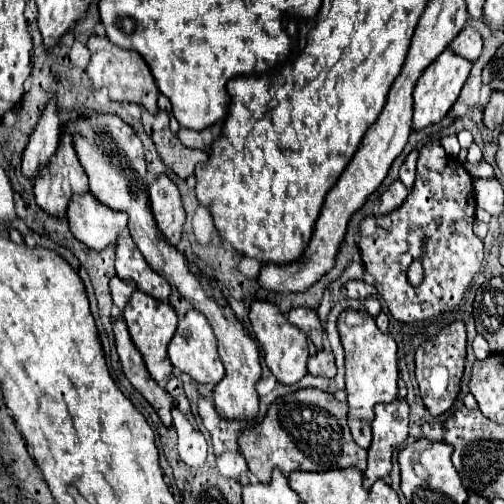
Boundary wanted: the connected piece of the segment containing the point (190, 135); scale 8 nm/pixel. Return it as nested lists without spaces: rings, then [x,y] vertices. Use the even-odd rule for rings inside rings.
[[[181,129],[181,131],[177,133],[177,137],[179,137],[181,143],[187,145],[187,147],[197,147],[197,149],[203,149],[203,151],[209,149],[209,145],[207,145],[205,139],[203,139],[203,133],[197,133],[197,131],[191,131],[191,129]]]

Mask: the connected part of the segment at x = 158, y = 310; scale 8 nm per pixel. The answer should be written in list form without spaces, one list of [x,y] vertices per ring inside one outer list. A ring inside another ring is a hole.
[[[135,291],[131,301],[127,303],[127,307],[123,309],[123,319],[125,319],[127,327],[129,327],[129,333],[131,333],[131,339],[133,339],[135,347],[141,351],[141,355],[145,359],[147,371],[151,373],[151,377],[159,385],[163,385],[167,381],[167,377],[171,375],[171,371],[173,371],[173,365],[171,365],[171,361],[167,357],[167,345],[173,339],[175,329],[177,329],[175,309],[167,301],[157,301],[147,293]]]

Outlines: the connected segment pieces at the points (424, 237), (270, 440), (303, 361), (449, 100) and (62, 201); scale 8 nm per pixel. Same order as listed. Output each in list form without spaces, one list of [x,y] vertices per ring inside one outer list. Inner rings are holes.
[[[431,143],[419,151],[417,181],[405,205],[383,219],[387,225],[379,217],[367,217],[361,223],[359,251],[365,271],[374,277],[378,293],[397,321],[423,323],[453,311],[461,303],[483,263],[483,241],[479,237],[467,239],[471,235],[465,235],[465,229],[471,229],[475,221],[473,195],[473,177],[467,169],[455,157],[447,155],[439,143]],[[423,247],[427,247],[427,255],[423,255]],[[419,255],[423,257],[425,279],[415,289],[407,281],[407,267]]]
[[[303,389],[277,399],[269,407],[267,417],[239,437],[241,455],[245,457],[249,471],[257,475],[261,483],[271,483],[275,467],[279,467],[283,475],[293,471],[327,471],[345,467],[365,471],[367,451],[359,449],[353,441],[347,427],[347,411],[347,403],[337,401],[331,393],[321,389]]]
[[[253,301],[249,319],[253,325],[255,337],[263,349],[265,363],[271,369],[271,373],[277,377],[277,381],[283,385],[299,383],[299,379],[307,375],[307,339],[305,335],[295,325],[291,325],[285,319],[285,315],[269,301]]]
[[[445,49],[425,71],[423,75],[419,77],[415,89],[413,89],[413,129],[419,131],[419,129],[425,129],[433,123],[439,123],[447,113],[449,109],[453,107],[453,103],[457,101],[459,97],[459,91],[463,87],[463,83],[467,81],[469,77],[469,71],[471,71],[471,61],[455,55],[451,49]]]
[[[61,135],[59,149],[41,177],[35,179],[35,201],[51,217],[67,217],[67,207],[75,195],[89,191],[87,173],[83,171],[71,137]]]

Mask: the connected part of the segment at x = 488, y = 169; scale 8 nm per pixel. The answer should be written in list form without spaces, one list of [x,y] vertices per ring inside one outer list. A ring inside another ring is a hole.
[[[481,161],[481,165],[477,165],[477,167],[473,167],[473,165],[467,163],[467,169],[469,169],[469,173],[473,177],[481,177],[481,179],[493,179],[495,177],[493,175],[493,167],[489,163],[485,163],[485,161]]]

